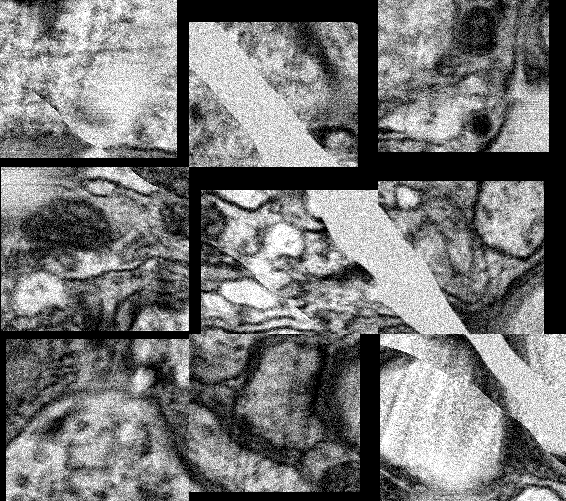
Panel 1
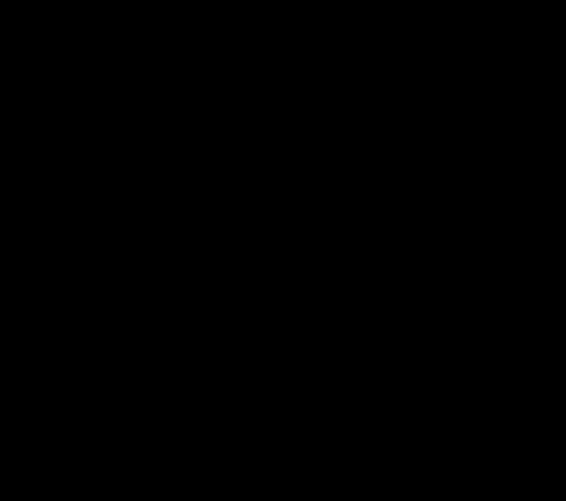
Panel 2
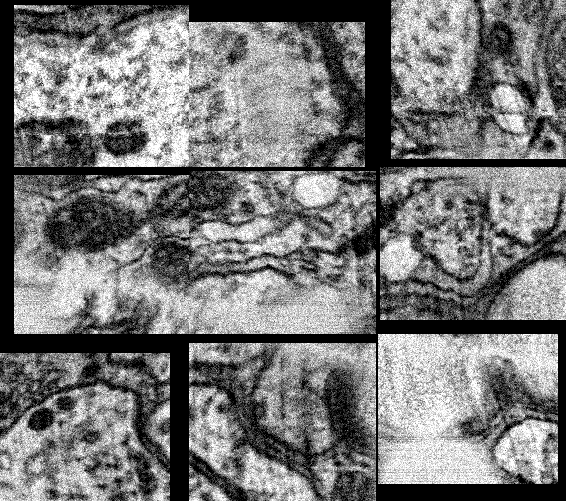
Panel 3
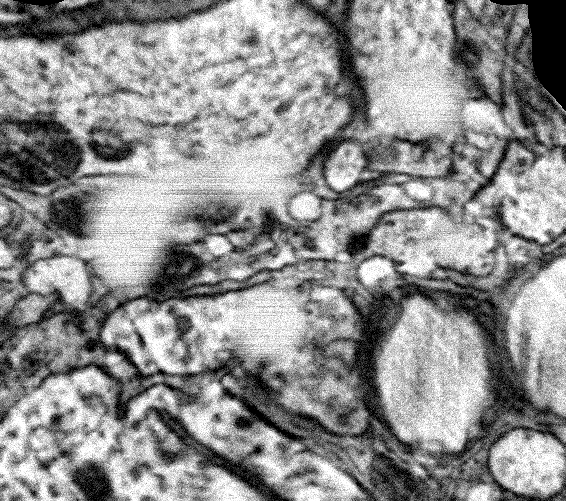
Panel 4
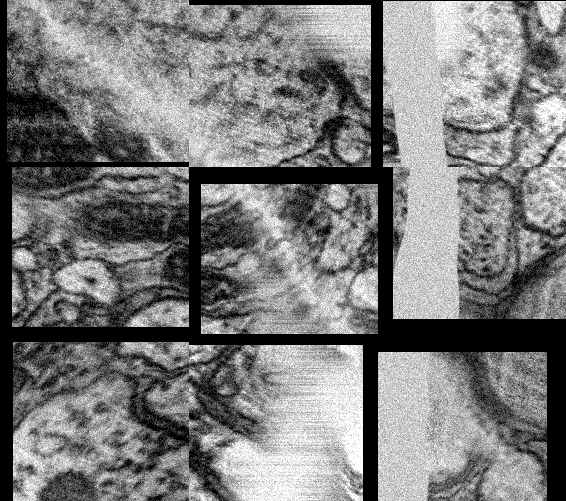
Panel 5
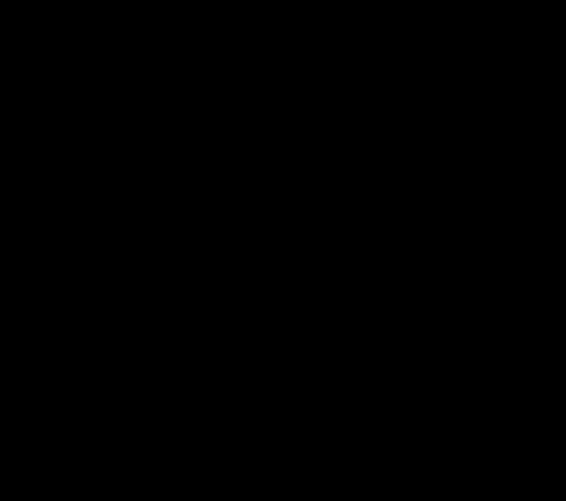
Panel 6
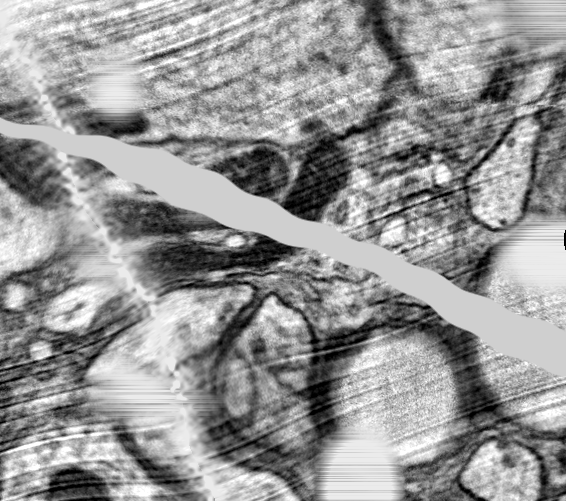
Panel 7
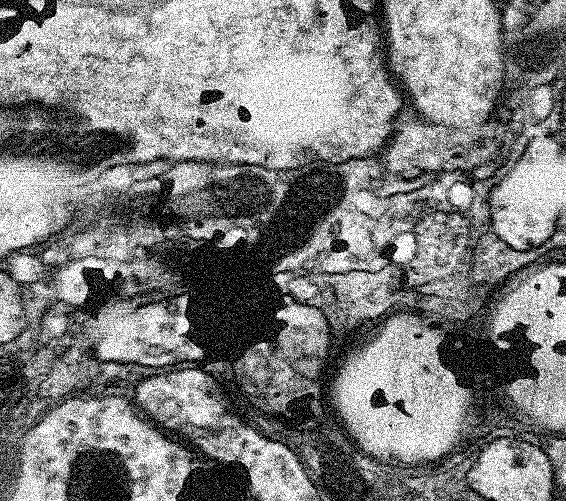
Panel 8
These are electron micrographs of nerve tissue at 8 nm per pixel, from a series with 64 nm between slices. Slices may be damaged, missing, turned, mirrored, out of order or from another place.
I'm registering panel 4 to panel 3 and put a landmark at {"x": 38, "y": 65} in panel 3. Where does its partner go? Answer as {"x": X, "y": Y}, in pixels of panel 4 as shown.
{"x": 4, "y": 69}

